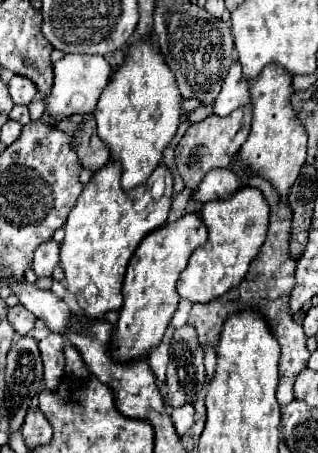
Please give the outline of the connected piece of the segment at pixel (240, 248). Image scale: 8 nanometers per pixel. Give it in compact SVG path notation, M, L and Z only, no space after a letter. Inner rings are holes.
M248 185L240 187L236 195L230 195L228 199L204 203L200 219L208 229L208 241L192 253L186 269L180 273L178 295L194 303L208 303L240 285L250 263L254 261L254 255L258 255L266 239L268 217L270 209L266 199L256 187Z

